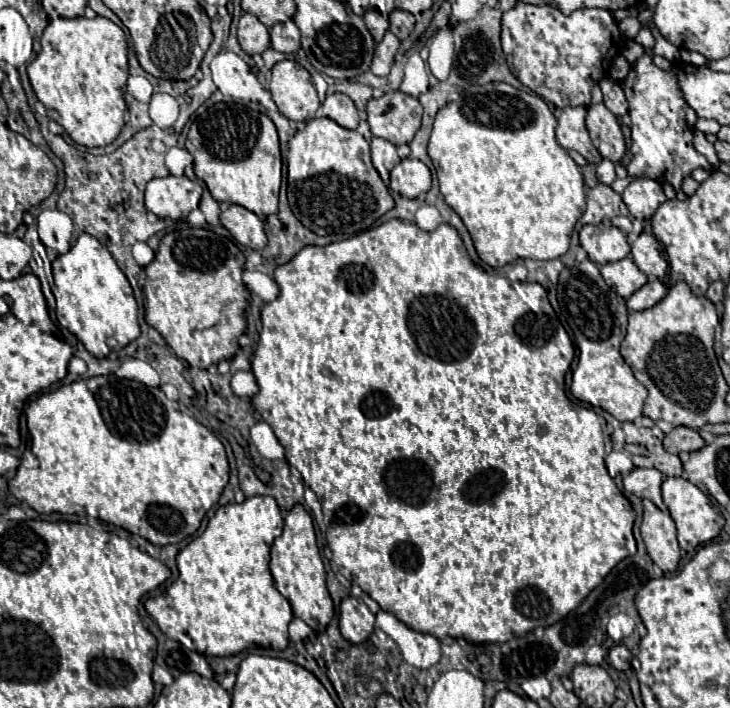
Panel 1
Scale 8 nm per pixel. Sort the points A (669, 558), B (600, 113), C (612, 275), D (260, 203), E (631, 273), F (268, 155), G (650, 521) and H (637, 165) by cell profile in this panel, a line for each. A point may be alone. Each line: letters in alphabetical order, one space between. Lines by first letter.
A G
B
C E
D F
H

